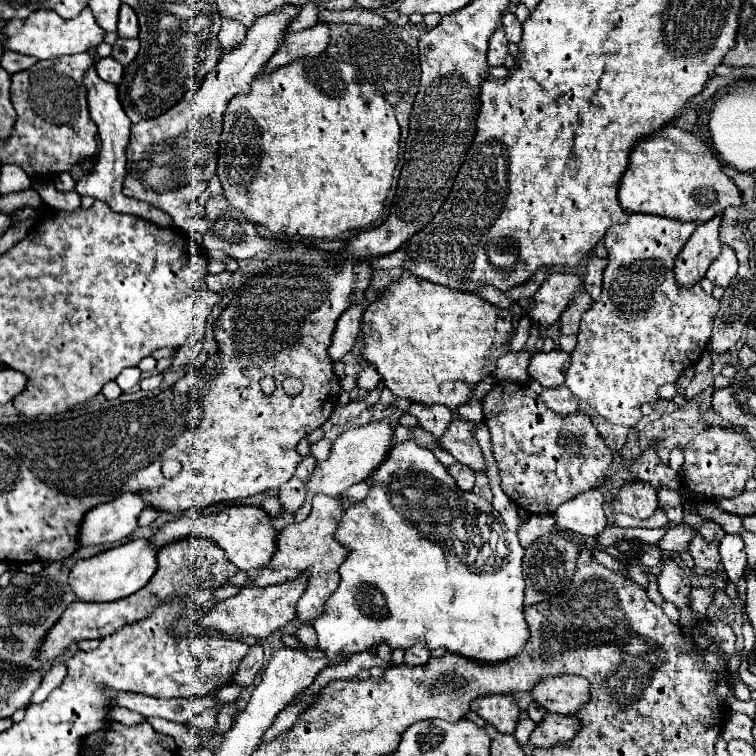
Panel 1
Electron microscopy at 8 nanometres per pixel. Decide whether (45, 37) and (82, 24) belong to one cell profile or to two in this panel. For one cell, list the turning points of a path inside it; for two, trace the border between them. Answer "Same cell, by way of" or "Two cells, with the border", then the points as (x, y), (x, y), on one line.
Same cell, by way of (64, 39)

